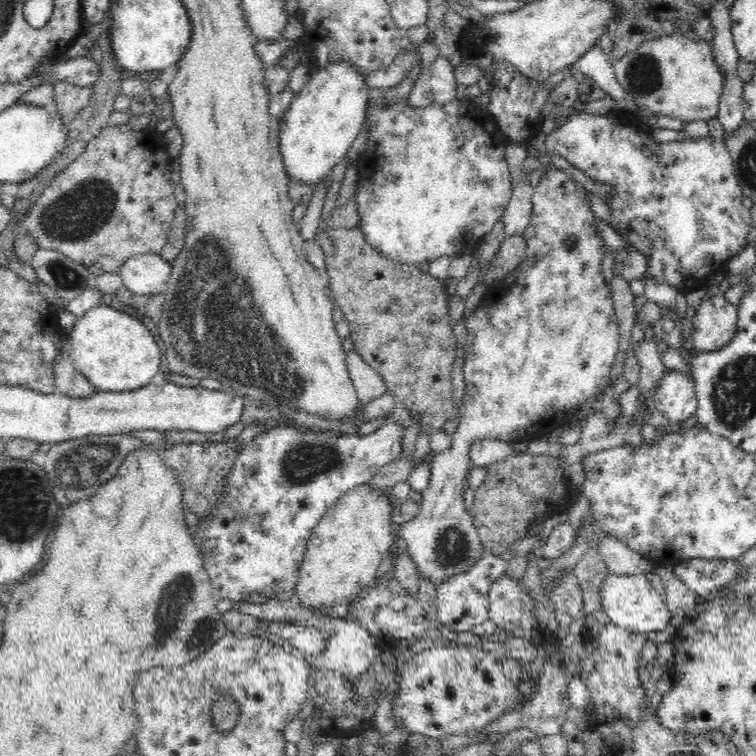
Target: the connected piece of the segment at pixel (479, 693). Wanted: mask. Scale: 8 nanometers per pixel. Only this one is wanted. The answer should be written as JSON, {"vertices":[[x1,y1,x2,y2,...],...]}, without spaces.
{"vertices":[[444,642,440,646,424,649,415,654,411,662,400,668,399,690,394,701,393,716,396,725,402,725,409,734,422,734,424,737,441,739,448,735,477,735,489,722,510,710,516,710,524,704,517,698,518,686,522,675,519,662,506,656,505,651,489,654,485,646,474,648,461,646,455,642]]}

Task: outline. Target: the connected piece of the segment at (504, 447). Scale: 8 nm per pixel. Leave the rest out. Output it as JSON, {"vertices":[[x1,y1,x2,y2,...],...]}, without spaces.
{"vertices":[[490,439,474,440,470,446,470,466,471,468,487,468,491,464,504,460,508,455,517,454,519,451,509,441]]}

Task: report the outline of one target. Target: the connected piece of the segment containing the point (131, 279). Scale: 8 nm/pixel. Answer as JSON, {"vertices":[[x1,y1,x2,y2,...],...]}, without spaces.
{"vertices":[[140,254,130,258,119,275,125,290,152,295,164,290,171,275,171,266,160,254]]}

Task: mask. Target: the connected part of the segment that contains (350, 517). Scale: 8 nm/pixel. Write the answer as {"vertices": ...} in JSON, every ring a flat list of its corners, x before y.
{"vertices":[[362,484,348,490,344,496,338,498,334,506,326,511,326,514,313,528,298,569,296,594,293,599,306,609,310,607,314,611,322,611,359,596,377,578,376,572,378,572,378,566,380,568,382,558,388,553,393,541,398,539,394,538,392,534,397,531,399,521,392,520,398,520,397,509,391,504,387,492,382,492,369,484]]}

